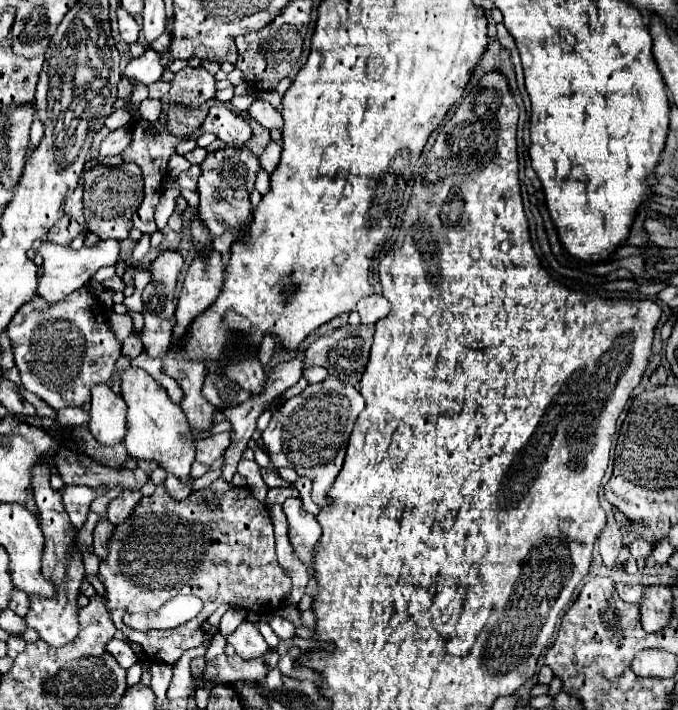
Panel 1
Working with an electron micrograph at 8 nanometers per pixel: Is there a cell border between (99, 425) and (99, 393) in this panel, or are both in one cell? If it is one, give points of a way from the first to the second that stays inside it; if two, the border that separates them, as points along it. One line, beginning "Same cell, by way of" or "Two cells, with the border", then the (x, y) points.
Same cell, by way of (101, 409)

